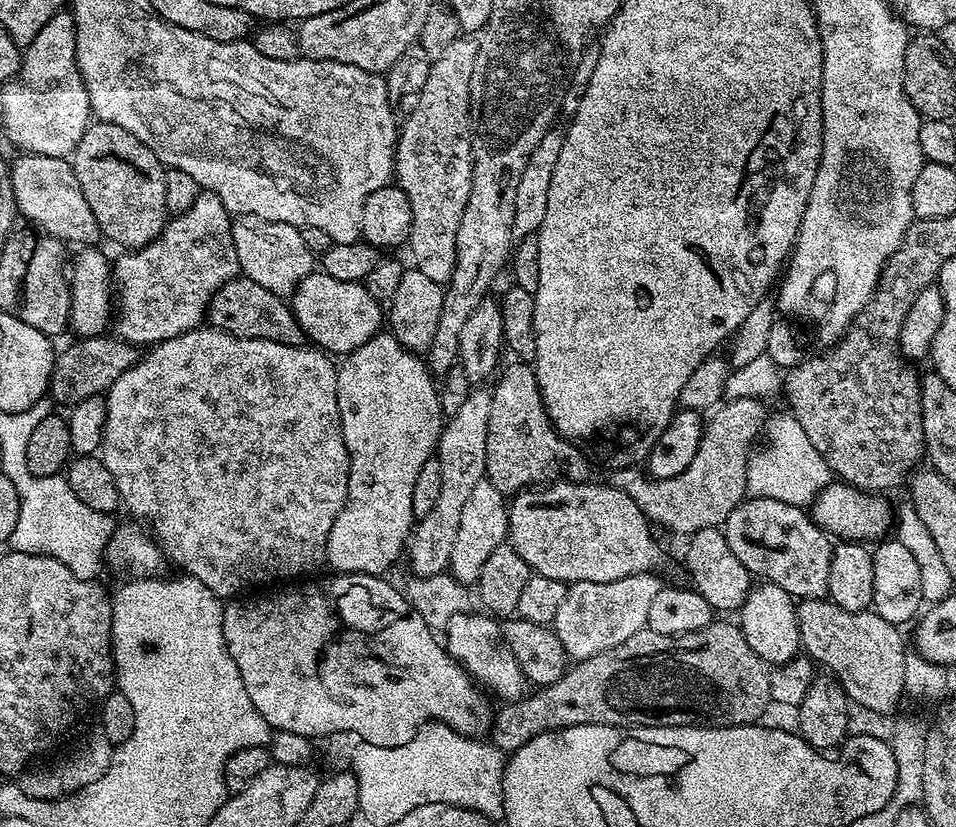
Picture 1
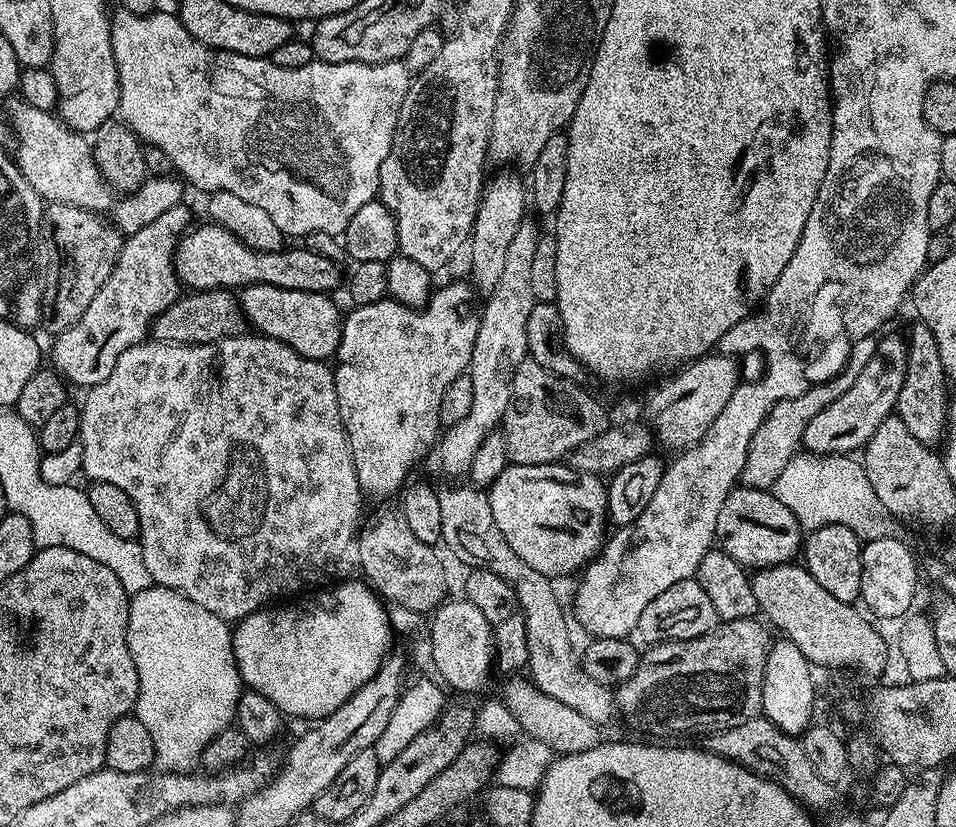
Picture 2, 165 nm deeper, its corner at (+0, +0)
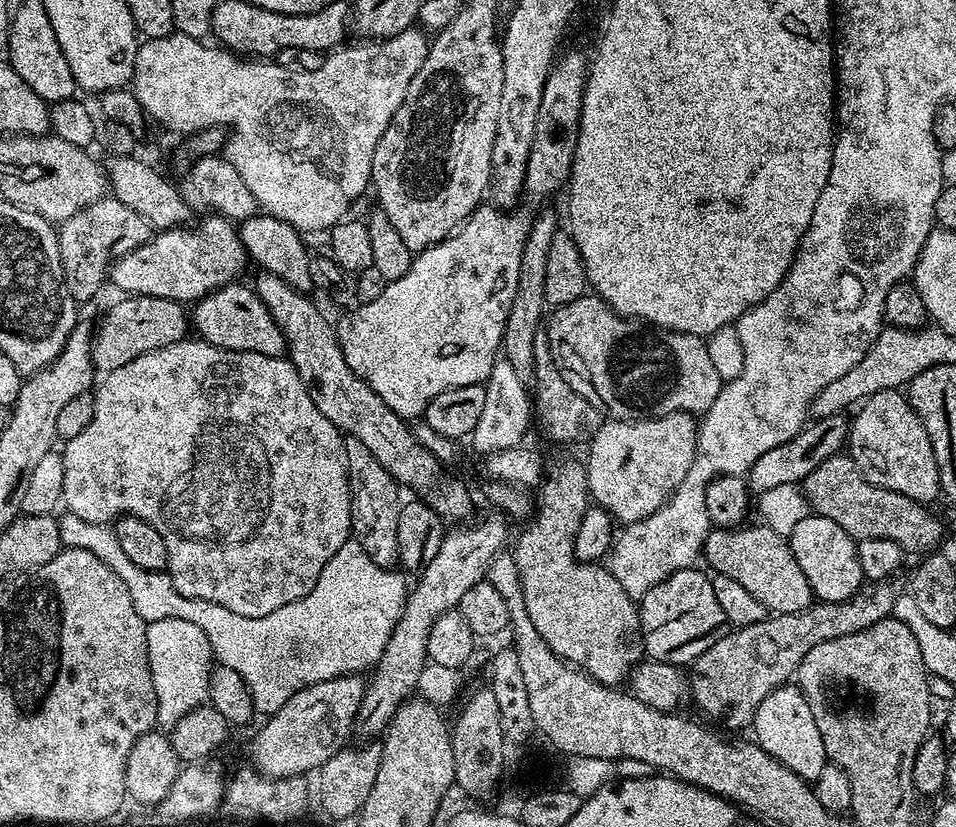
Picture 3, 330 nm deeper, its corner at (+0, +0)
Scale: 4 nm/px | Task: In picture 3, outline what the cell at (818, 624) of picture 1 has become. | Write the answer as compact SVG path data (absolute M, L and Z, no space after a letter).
M752 523L735 528L713 527L702 553L703 559L708 559L707 567L713 573L734 578L734 582L742 582L742 586L746 586L769 613L800 612L808 608L814 602L810 582L806 582L802 566L794 562L787 539L782 534L774 534L774 530L762 523Z

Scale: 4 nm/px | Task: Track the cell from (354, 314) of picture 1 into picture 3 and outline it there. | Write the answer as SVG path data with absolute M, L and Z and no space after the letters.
M244 282L228 284L195 301L190 324L199 339L219 348L267 356L284 356L286 352L282 330L274 322L270 310L266 310L260 295L249 285L247 288Z

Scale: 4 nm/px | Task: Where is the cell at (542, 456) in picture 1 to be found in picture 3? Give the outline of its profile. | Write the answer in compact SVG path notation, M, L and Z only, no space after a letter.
M538 331L534 337L534 362L534 412L538 417L538 424L540 420L544 427L545 434L552 440L561 440L564 444L572 444L575 440L591 441L592 435L600 429L602 413L589 400L582 398L582 394L578 394L578 390L570 386L570 382L566 382L550 354L547 331Z

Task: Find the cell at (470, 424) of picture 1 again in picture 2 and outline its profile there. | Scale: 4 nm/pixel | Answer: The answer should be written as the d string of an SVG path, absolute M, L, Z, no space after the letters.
M525 218L514 233L507 248L506 263L502 275L498 277L498 286L486 297L480 312L478 338L474 338L474 350L468 363L466 375L474 386L474 398L470 405L470 414L462 418L455 426L447 429L439 437L440 468L448 476L463 477L474 462L474 453L484 439L501 427L506 406L510 402L510 390L514 370L528 356L526 346L526 318L533 306L530 290L530 269L534 262L534 250L538 246L542 229L531 218Z

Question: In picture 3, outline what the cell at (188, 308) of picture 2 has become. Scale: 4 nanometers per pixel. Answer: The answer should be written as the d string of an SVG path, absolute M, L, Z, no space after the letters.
M153 296L120 298L94 328L92 337L92 366L97 373L107 374L174 342L185 339L190 332L190 312L181 301Z

